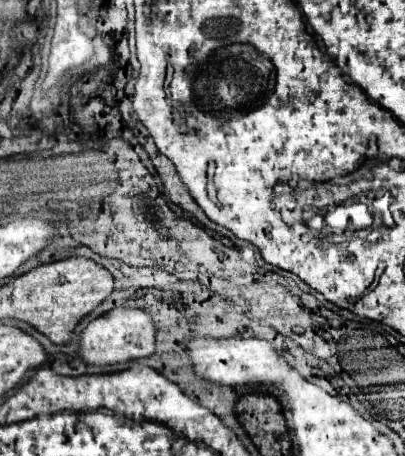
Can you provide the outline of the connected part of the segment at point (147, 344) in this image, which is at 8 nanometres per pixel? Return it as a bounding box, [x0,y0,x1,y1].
[80,308,156,366]

